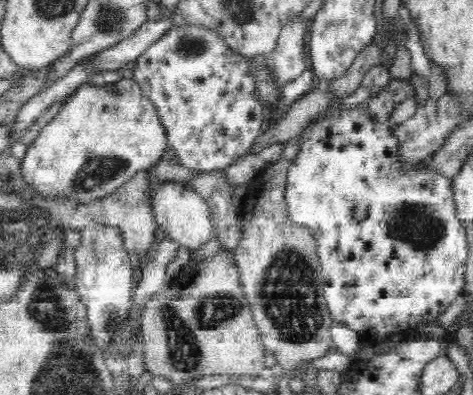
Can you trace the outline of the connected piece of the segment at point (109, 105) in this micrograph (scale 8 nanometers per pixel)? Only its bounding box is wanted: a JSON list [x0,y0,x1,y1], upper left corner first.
[21,78,169,203]

